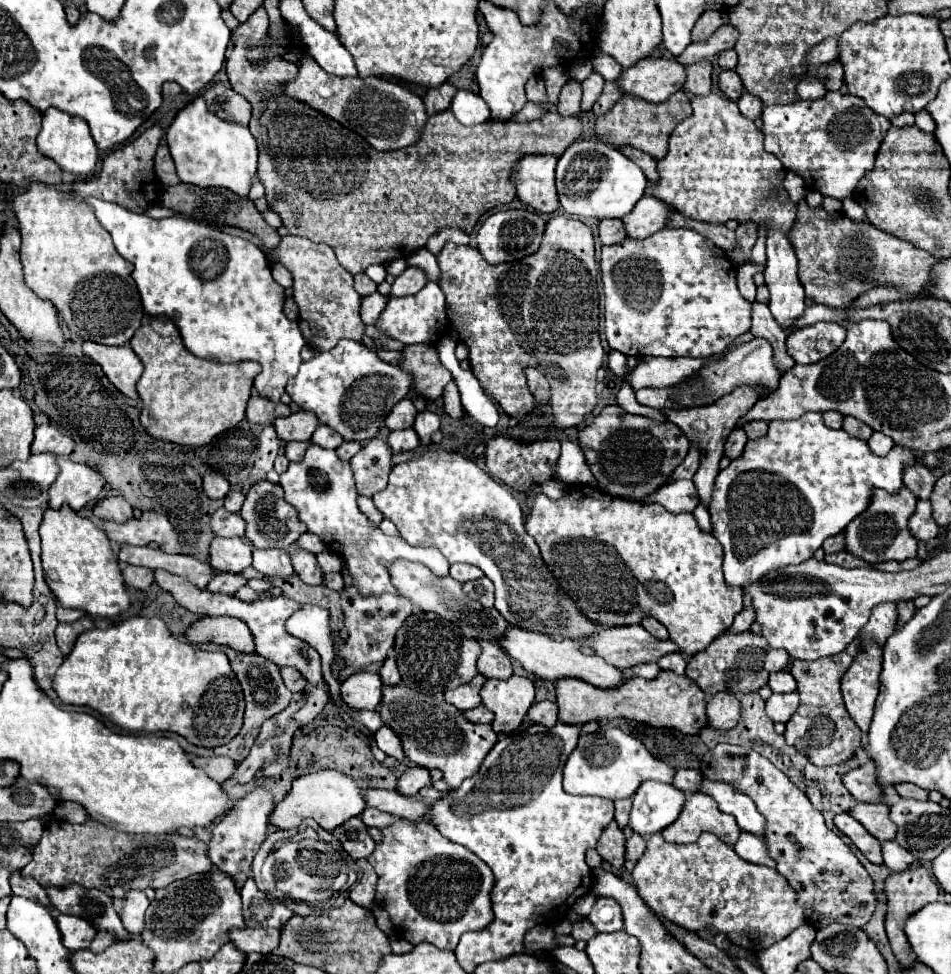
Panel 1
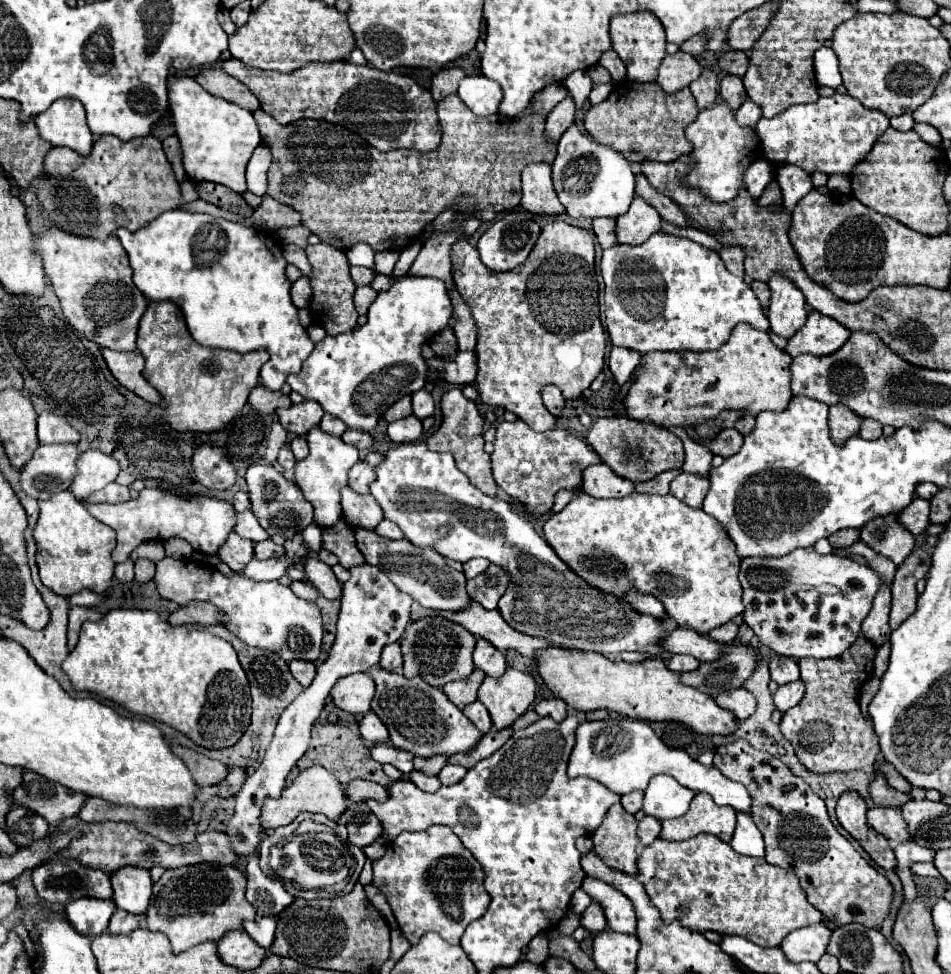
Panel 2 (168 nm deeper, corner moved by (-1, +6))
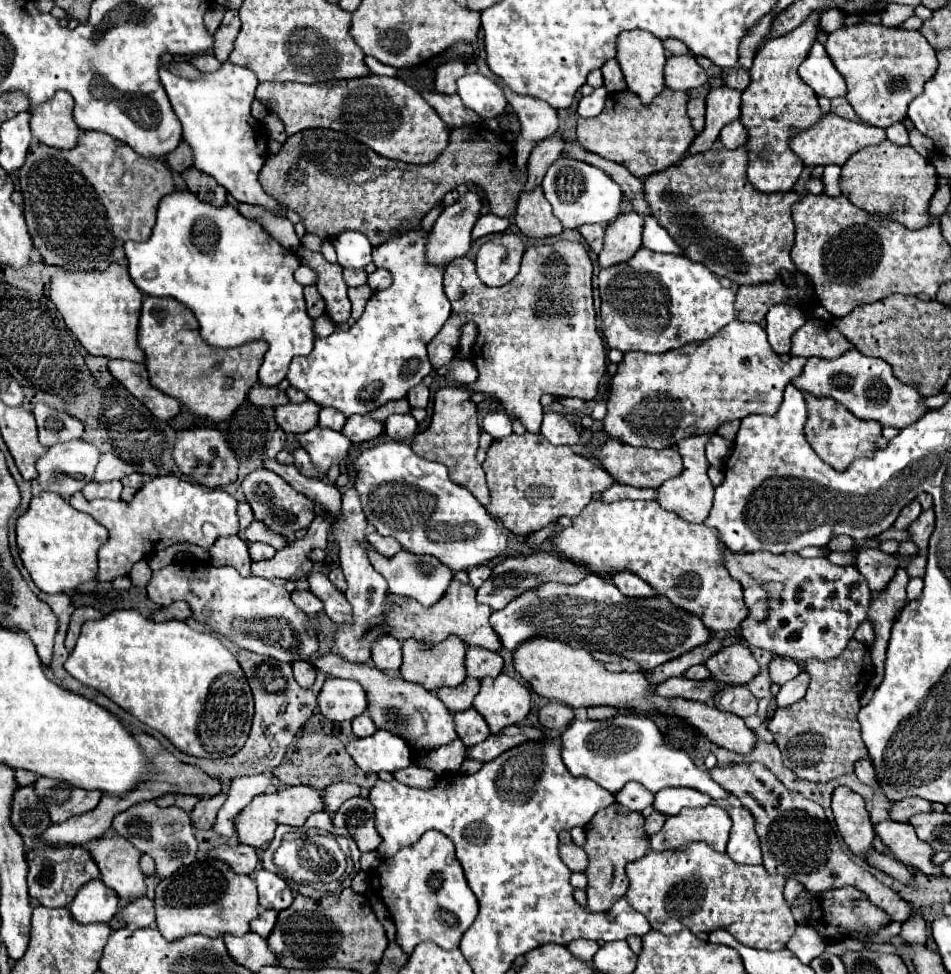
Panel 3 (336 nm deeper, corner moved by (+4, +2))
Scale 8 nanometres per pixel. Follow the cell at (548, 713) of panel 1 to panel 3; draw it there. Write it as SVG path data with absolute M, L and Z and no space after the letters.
M549 702L539 710L539 722L549 730L563 730L573 720L573 708L561 702Z

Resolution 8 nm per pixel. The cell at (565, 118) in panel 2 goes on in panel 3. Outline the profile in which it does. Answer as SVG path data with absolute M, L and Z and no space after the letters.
M555 132L553 136L535 144L535 148L529 156L529 162L527 162L529 164L529 178L527 178L525 190L533 190L535 186L541 184L547 168L561 156L563 146L565 146L565 140L561 138L559 132Z

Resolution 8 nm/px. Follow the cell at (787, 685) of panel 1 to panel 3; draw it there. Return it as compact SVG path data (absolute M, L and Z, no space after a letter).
M773 658L771 662L769 662L769 676L771 676L771 680L775 682L775 684L785 684L787 680L791 680L791 678L795 678L797 674L801 672L801 668L799 668L799 664L797 662L793 662L791 658Z

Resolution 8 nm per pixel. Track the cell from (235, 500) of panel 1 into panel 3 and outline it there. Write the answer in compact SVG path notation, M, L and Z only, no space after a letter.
M239 502L237 514L239 514L239 520L241 520L241 528L247 528L247 524L251 524L251 520L253 520L251 506L247 502Z

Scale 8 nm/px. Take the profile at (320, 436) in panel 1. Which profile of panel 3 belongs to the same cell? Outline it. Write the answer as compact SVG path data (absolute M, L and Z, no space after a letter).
M321 408L321 414L319 414L319 426L323 428L329 428L329 430L341 430L345 424L345 418L341 412L335 412L333 408Z

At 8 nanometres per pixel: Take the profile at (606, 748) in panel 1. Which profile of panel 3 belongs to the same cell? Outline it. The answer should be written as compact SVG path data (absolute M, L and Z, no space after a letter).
M617 714L617 724L613 720L573 720L569 728L561 734L563 740L563 762L573 776L585 776L595 780L605 790L617 794L627 782L639 782L651 792L659 792L667 786L683 786L699 790L711 796L713 802L725 800L729 796L707 770L701 770L685 752L671 750L653 720L639 714Z

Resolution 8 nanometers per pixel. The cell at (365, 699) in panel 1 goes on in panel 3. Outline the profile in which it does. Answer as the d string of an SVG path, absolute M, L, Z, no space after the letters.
M327 678L319 692L319 712L333 720L353 720L367 710L367 696L359 682Z

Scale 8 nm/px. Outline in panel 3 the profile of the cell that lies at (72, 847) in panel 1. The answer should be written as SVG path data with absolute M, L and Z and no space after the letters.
M221 844L217 848L211 848L207 856L225 862L237 874L251 874L259 864L257 850L247 844L237 844L233 848L229 844Z

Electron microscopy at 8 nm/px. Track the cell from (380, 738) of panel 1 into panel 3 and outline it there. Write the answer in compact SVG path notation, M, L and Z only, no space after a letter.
M365 712L363 716L357 716L355 720L353 720L353 734L357 736L357 738L367 738L367 736L371 736L371 734L375 734L377 732L377 728L375 728L375 724L373 724L373 720L369 718L369 714Z

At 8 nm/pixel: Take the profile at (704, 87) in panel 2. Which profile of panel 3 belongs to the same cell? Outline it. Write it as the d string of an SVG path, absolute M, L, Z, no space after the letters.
M703 98L689 100L689 118L691 118L695 132L701 132L703 124L705 124L705 100Z

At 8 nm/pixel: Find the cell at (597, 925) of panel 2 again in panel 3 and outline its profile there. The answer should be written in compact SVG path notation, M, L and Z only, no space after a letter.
M613 804L611 808L599 810L591 824L585 828L587 832L587 842L585 842L585 852L589 856L589 868L587 868L587 910L593 914L607 912L619 898L625 896L629 888L629 878L625 876L625 866L627 862L633 862L641 856L647 854L649 842L643 832L643 816L637 812L631 812L619 804Z

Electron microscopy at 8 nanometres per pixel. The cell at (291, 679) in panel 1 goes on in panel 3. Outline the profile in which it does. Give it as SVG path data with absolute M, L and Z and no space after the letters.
M295 662L293 664L293 674L295 674L295 680L303 686L303 688L307 688L307 686L311 686L313 682L315 682L315 668L309 664L309 662Z

